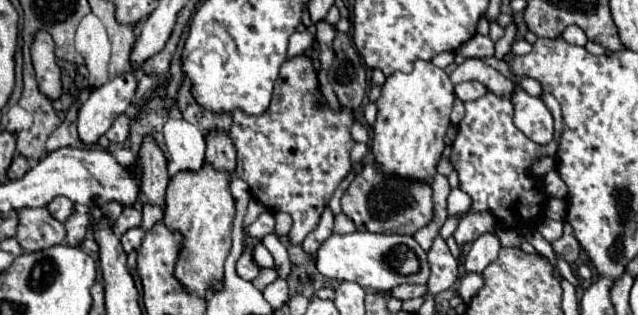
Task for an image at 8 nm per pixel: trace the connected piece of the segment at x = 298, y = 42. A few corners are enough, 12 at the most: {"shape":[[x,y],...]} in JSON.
{"shape":[[315,27],[293,33],[287,57],[293,59],[311,47]]}

